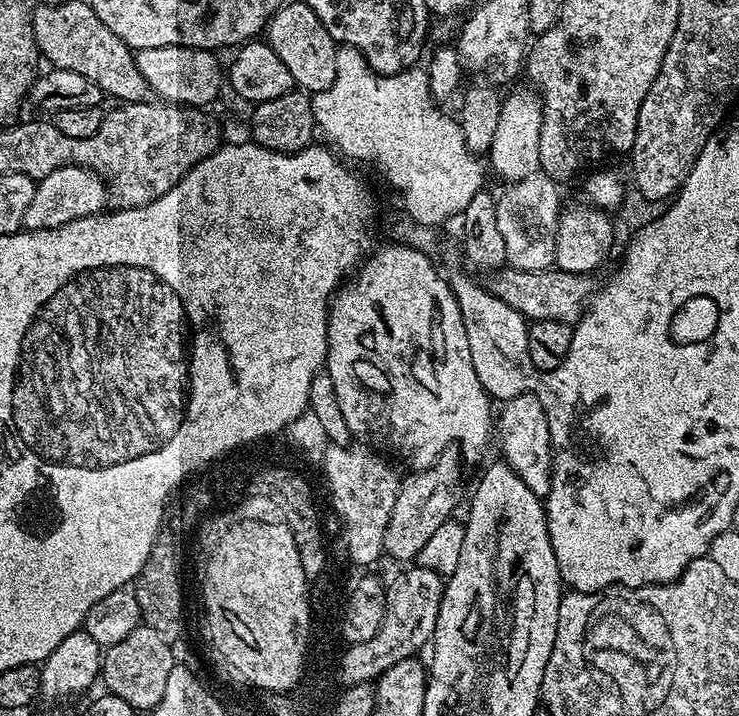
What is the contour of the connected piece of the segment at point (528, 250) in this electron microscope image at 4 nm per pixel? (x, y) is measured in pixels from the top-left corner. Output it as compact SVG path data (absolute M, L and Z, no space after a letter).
M536 173L509 183L496 203L498 232L506 243L506 261L512 268L527 272L541 272L555 265L557 226L560 224L559 185L544 173Z

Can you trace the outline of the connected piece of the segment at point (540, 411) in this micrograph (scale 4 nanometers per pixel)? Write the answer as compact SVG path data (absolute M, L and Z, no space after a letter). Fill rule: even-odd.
M533 392L522 393L503 401L501 408L504 409L498 412L498 440L500 436L500 448L504 451L503 463L509 464L526 481L530 490L534 490L536 496L547 497L552 485L554 461L544 402Z

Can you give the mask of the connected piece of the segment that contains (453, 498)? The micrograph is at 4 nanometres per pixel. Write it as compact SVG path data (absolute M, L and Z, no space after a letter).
M453 446L437 456L429 468L413 471L408 474L412 476L405 475L401 479L398 498L394 502L394 510L390 510L390 522L384 539L384 551L389 557L392 555L396 560L408 560L404 562L415 561L420 555L422 546L426 546L426 541L438 530L438 526L442 526L442 522L449 520L455 513L452 511L455 510L456 503L460 500L460 464L462 465L460 449Z

